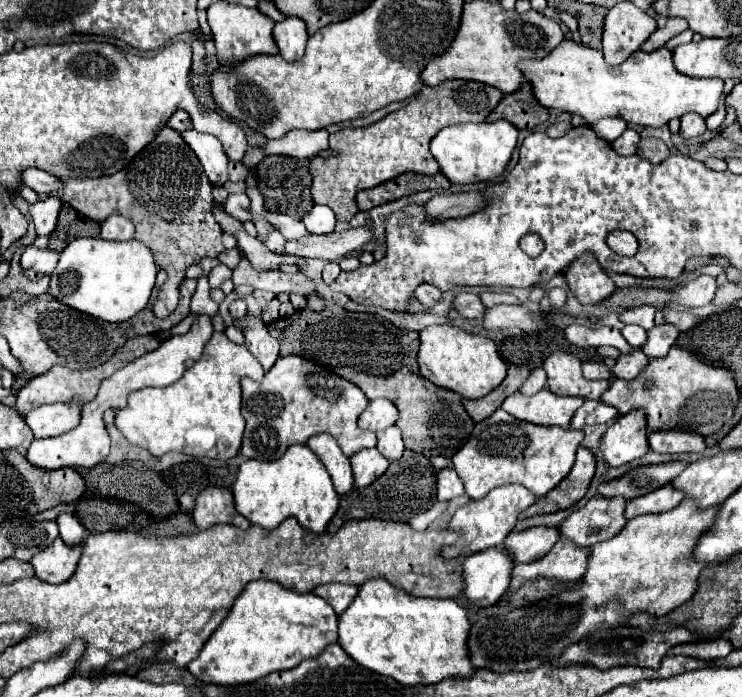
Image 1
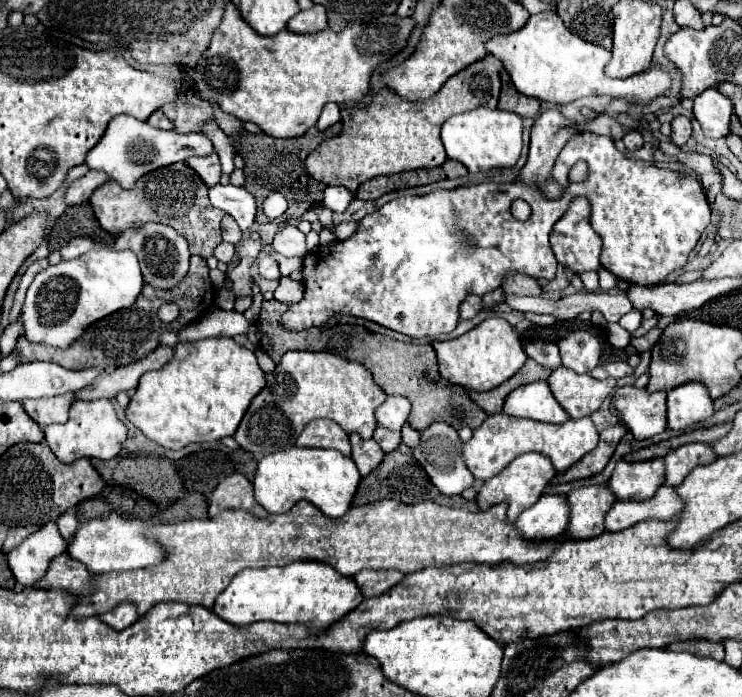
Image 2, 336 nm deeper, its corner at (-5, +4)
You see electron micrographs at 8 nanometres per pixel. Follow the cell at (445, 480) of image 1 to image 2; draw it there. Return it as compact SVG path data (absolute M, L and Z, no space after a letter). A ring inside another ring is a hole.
M435 422L429 428L421 432L419 444L413 448L415 460L425 468L431 482L439 488L443 494L461 494L465 488L473 486L473 474L467 466L463 466L463 440L459 438L457 430L451 428L447 422Z

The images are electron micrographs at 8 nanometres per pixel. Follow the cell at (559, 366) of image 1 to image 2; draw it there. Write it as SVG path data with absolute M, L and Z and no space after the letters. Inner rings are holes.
M563 366L553 370L547 382L553 396L571 418L591 416L615 388L615 378L595 380L587 374L577 374Z

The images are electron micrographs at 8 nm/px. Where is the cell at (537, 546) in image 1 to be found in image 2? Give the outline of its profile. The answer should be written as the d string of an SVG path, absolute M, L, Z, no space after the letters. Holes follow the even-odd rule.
M607 484L575 488L567 496L567 500L571 508L571 520L569 520L567 532L573 538L585 540L605 532L603 514L607 514L607 508L611 504L615 504L615 496L607 492Z

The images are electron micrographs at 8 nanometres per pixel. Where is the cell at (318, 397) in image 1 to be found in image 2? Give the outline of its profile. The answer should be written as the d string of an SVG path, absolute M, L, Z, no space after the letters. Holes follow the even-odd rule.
M285 352L277 368L265 378L267 386L253 398L233 436L241 448L259 456L295 446L305 424L317 418L329 418L347 434L357 432L361 438L369 440L377 426L375 408L379 408L387 398L363 364L343 360L331 352Z

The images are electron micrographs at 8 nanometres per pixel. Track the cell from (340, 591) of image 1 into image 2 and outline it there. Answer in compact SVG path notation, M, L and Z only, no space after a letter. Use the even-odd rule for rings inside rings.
M363 570L355 576L355 582L365 598L373 598L387 592L401 578L403 574L399 574L397 570Z

